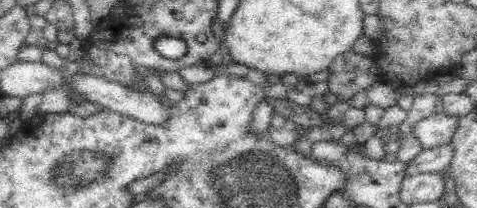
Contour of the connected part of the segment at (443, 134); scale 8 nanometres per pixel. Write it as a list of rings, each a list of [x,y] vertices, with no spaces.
[[[431,112],[429,117],[419,119],[413,125],[413,137],[421,149],[434,148],[451,140],[451,135],[457,127],[457,116],[447,115],[442,112]]]

